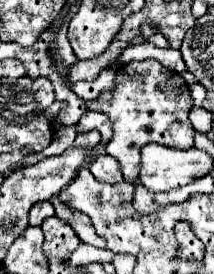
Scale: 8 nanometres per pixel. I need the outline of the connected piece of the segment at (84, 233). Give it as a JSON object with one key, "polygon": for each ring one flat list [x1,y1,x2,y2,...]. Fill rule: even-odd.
{"polygon":[[59,196,51,198,51,204,55,206,55,216,61,218,63,222,67,222,75,230,75,234,81,238,81,242,97,246,97,248,105,248,105,238,101,238,101,236,95,234,91,220,83,212,77,212,77,210,71,210,69,206,65,206,59,200]]}

